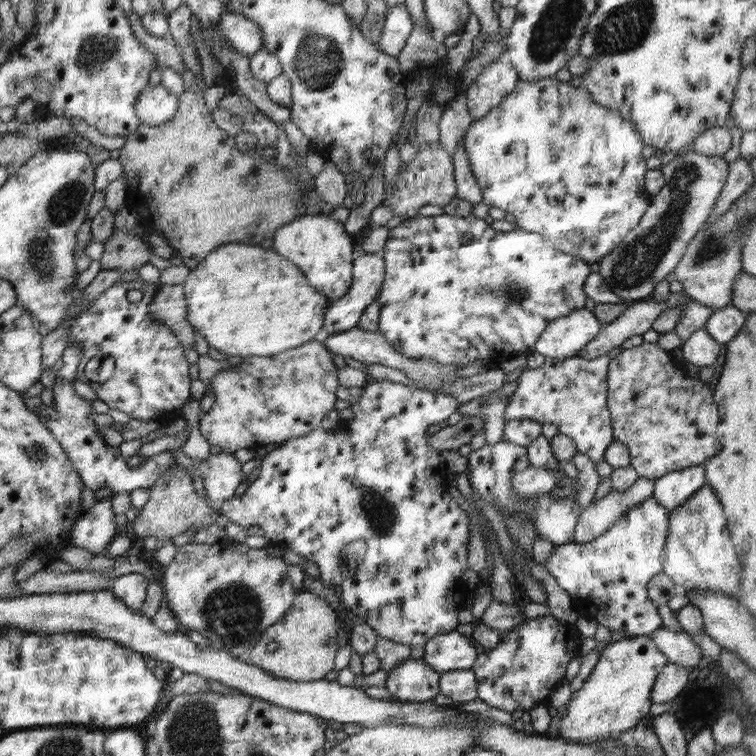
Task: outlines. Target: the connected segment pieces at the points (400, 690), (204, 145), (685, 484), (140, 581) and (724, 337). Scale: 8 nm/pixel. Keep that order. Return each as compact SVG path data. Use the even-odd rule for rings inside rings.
M410 657L388 673L385 688L398 701L432 701L439 694L440 675L422 658Z
M185 91L182 95L178 96L179 107L178 112L174 119L167 124L162 124L160 126L148 126L141 123L136 131L132 132L129 136L125 137L125 144L122 149L119 150L120 155L118 160L123 163L123 177L128 182L128 192L127 192L127 208L132 208L141 220L150 220L152 224L152 230L158 232L158 234L163 234L163 237L170 243L170 246L174 247L175 254L180 256L184 260L184 265L190 269L196 268L212 251L222 245L227 245L232 242L242 243L242 244L260 244L264 238L272 238L276 231L284 225L288 225L292 220L298 218L298 214L304 214L296 210L298 204L302 204L302 192L300 188L296 186L294 180L290 180L284 172L284 168L280 166L275 166L266 162L262 159L255 150L250 150L249 152L241 152L235 145L234 137L229 136L224 130L220 130L218 126L213 122L214 113L208 112L208 108L205 100L203 98L203 93L196 93L194 91Z
M696 465L655 479L652 497L660 506L671 511L687 502L706 484L706 469L703 465Z
M139 573L122 575L111 582L111 592L128 608L140 613L147 598L147 578Z
M728 305L714 311L707 319L704 327L710 336L720 344L729 344L739 334L740 328L747 322L747 313L736 305Z

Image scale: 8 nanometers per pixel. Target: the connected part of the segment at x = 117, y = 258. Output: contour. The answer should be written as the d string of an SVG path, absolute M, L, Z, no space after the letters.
M122 230L104 242L104 250L100 256L102 268L118 268L120 272L138 270L149 262L152 249L144 236L132 236Z

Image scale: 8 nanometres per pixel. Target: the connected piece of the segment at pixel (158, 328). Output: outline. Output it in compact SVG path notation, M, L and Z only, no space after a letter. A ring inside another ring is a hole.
M138 278L130 282L118 281L104 293L90 299L84 309L74 315L68 333L68 346L80 346L81 361L77 368L77 379L86 382L97 394L97 399L106 402L109 408L116 408L130 414L136 420L152 420L162 422L164 418L174 418L176 410L182 408L190 400L190 374L188 374L188 360L184 358L184 346L176 338L176 333L170 327L159 323L150 317L150 302L160 286L150 285ZM130 290L141 290L142 299L130 302L127 298ZM102 352L115 360L115 370L110 379L103 383L89 380L84 374L86 363L97 353Z

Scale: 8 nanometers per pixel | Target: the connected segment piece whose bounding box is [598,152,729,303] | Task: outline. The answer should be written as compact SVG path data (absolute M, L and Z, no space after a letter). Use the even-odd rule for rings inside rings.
M696 152L678 156L668 166L663 164L660 172L668 178L660 194L651 197L651 207L647 209L642 222L634 231L628 232L613 252L598 262L600 277L604 277L608 287L624 302L649 298L656 286L671 276L683 258L688 243L692 242L715 208L716 200L726 184L728 168L724 157Z

